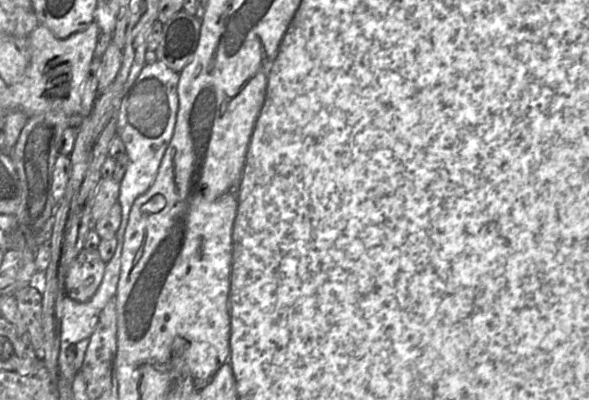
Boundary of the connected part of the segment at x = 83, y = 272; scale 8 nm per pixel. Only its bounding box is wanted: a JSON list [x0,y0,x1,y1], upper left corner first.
[64,249,106,303]

